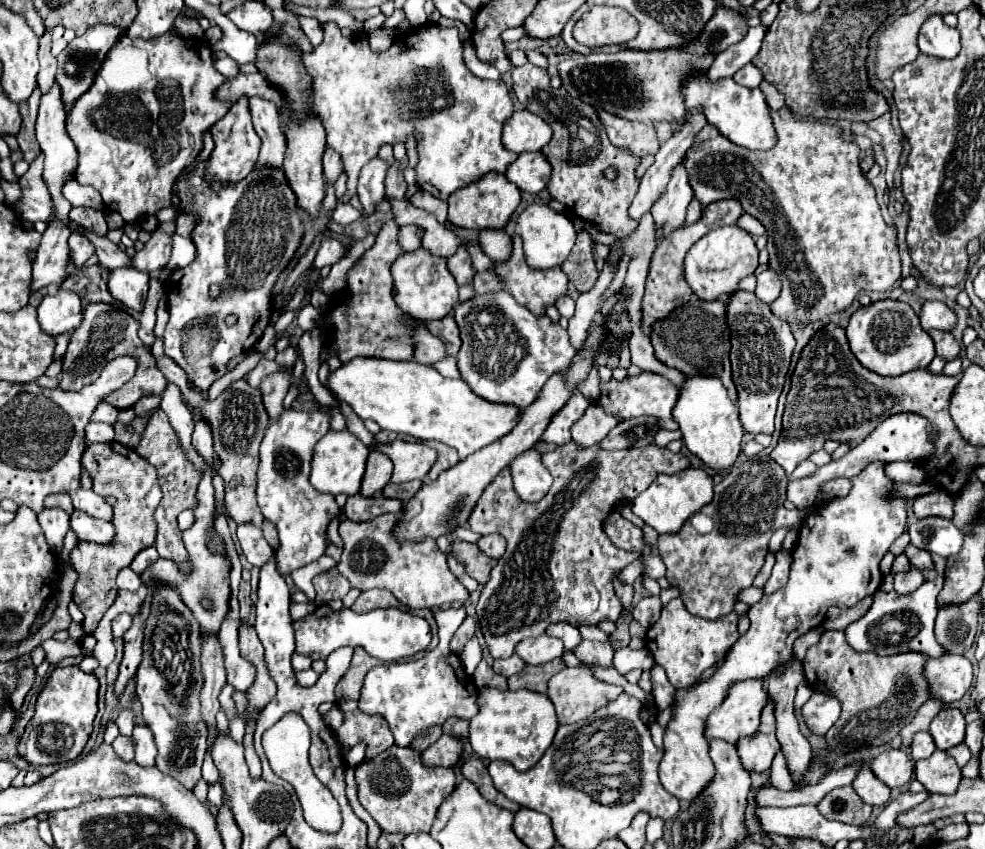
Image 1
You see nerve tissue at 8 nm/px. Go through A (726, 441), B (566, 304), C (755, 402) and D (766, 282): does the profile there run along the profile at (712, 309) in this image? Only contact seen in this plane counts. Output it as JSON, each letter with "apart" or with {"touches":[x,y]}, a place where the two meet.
{"A":{"touches":[721,383]},"B":"apart","C":{"touches":[729,351]},"D":"apart"}

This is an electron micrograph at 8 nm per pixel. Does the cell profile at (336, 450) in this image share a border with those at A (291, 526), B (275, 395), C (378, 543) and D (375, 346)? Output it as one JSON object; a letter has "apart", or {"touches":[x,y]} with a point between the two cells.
{"A":{"touches":[310,470]},"B":"apart","C":"apart","D":"apart"}

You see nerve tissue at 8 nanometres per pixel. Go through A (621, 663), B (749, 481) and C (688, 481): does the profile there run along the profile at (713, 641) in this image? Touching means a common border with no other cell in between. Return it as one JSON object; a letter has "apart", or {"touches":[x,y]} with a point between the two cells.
{"A":{"touches":[651,653]},"B":{"touches":[699,615]},"C":"apart"}

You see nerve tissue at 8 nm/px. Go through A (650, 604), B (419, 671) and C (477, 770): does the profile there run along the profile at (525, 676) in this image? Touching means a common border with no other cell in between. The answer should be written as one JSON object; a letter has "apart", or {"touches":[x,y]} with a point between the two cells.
{"A":"apart","B":"apart","C":"apart"}

